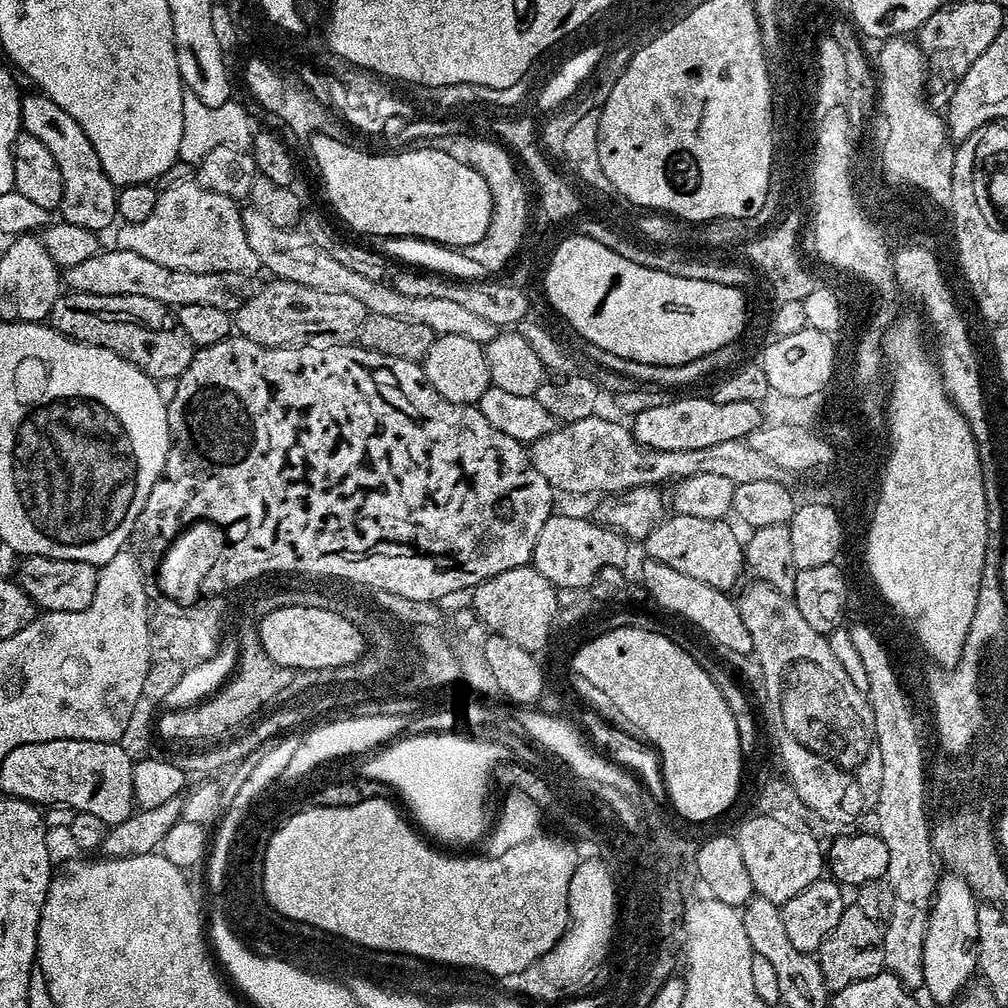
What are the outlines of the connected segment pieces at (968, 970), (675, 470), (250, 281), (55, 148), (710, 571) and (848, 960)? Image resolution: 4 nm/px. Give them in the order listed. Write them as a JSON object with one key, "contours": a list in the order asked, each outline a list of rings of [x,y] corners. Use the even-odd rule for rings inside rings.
{"contours":[[[[946,874],[939,877],[936,898],[932,902],[932,913],[928,919],[926,942],[922,962],[924,963],[924,988],[940,1004],[951,1005],[969,987],[978,972],[978,900],[962,877]]],[[[603,414],[590,418],[582,418],[573,424],[558,426],[550,434],[538,438],[530,445],[532,465],[550,482],[557,493],[573,492],[576,496],[584,496],[587,492],[612,492],[608,494],[623,494],[632,488],[641,488],[647,484],[664,486],[667,480],[679,482],[697,476],[698,474],[718,474],[721,478],[730,478],[730,482],[762,482],[771,480],[777,475],[778,469],[758,450],[754,450],[744,440],[718,442],[718,446],[708,446],[702,450],[678,450],[662,452],[647,449],[632,436],[632,429],[627,423],[619,424],[616,420],[607,420]]],[[[113,246],[112,249],[102,250],[97,253],[94,258],[90,258],[86,262],[80,262],[78,266],[67,269],[66,284],[72,292],[85,292],[86,294],[94,294],[95,296],[141,296],[142,298],[154,298],[154,302],[159,304],[167,304],[173,310],[179,310],[182,306],[214,306],[218,310],[226,310],[227,312],[236,313],[242,306],[246,306],[246,302],[250,302],[250,298],[254,298],[255,294],[262,287],[261,281],[256,281],[255,275],[246,272],[191,272],[190,270],[174,270],[170,266],[158,266],[158,262],[150,262],[150,258],[142,258],[142,254],[134,254],[130,250],[119,246]]],[[[43,94],[25,95],[20,108],[22,128],[27,135],[38,138],[50,154],[54,154],[54,162],[58,162],[58,170],[64,183],[64,202],[62,205],[63,223],[82,226],[97,234],[104,231],[118,220],[118,188],[112,179],[104,173],[98,154],[86,138],[82,126],[62,110],[51,98]]],[[[672,514],[660,521],[660,525],[643,541],[642,547],[649,552],[647,555],[651,559],[674,566],[678,574],[690,574],[690,578],[698,578],[719,591],[731,593],[740,575],[745,575],[746,559],[744,544],[728,523],[727,519],[711,520]]],[[[849,903],[842,918],[838,918],[838,926],[834,926],[834,930],[822,942],[818,959],[822,978],[832,990],[874,978],[879,972],[885,971],[884,934],[877,917],[866,914],[859,903]]]]}

